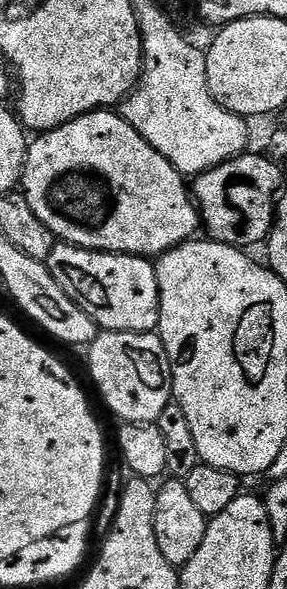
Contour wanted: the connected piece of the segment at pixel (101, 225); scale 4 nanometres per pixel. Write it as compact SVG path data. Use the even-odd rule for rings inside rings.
M98 109L95 113L87 113L78 119L70 119L70 123L62 123L62 127L54 127L50 131L33 136L24 160L22 192L24 198L30 203L34 215L38 215L38 219L42 219L46 227L50 227L57 242L77 245L80 249L93 249L99 253L129 253L132 257L156 259L160 254L169 253L171 249L184 244L185 241L193 240L197 236L196 228L199 230L202 225L200 211L196 208L189 182L184 174L179 173L166 159L162 159L162 155L158 155L158 151L154 151L154 147L150 147L150 143L146 143L146 139L142 139L142 135L134 131L134 127L130 127L130 123L126 123L124 116L108 109Z

